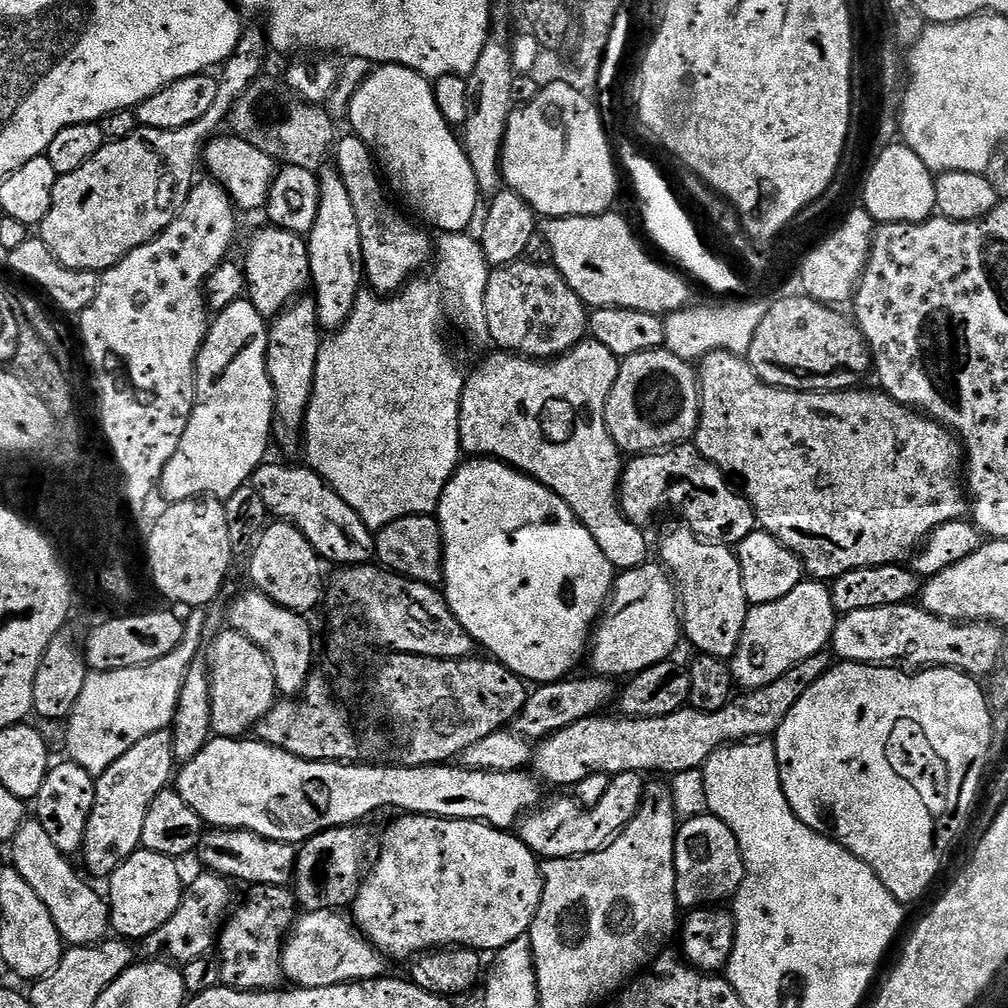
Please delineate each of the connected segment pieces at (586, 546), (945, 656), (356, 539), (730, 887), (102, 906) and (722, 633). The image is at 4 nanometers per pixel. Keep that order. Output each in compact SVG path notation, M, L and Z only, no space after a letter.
M472 458L461 463L442 494L438 519L444 543L444 578L442 581L444 600L450 606L454 618L458 618L458 622L462 622L466 634L470 634L470 638L475 640L481 649L485 648L488 651L485 653L491 659L506 665L515 676L525 682L533 680L531 683L539 686L553 684L555 680L571 677L577 671L577 669L575 670L576 663L583 656L585 659L586 653L589 651L590 641L594 636L594 625L599 621L608 603L614 583L612 563L610 558L606 558L606 554L602 554L602 550L598 547L597 533L586 530L586 526L582 526L582 522L573 514L570 506L566 506L566 502L562 502L562 498L558 498L558 494L554 494L549 488L542 486L537 480L533 480L531 476L516 471L509 464L503 464L502 461L491 458Z
M909 602L907 604L895 604L894 606L882 606L881 608L875 608L874 610L854 610L853 612L843 613L837 619L836 628L832 632L832 638L830 641L830 648L833 653L841 661L851 662L854 664L871 664L873 666L888 666L893 662L900 662L896 660L904 660L908 656L908 660L912 666L935 666L937 668L956 668L959 672L967 672L969 676L973 678L984 678L992 672L1000 663L1000 652L1003 649L1003 642L1006 639L1005 633L997 625L991 622L953 622L950 620L943 620L938 618L934 614L930 614L922 606L917 606L915 603Z
M265 462L252 475L250 487L258 490L269 513L281 521L295 521L295 516L304 508L302 527L306 542L314 546L321 561L328 563L329 560L332 566L351 566L366 564L373 559L376 551L373 529L365 526L356 511L342 502L342 498L338 498L336 491L313 468L291 468L288 464Z
M711 814L695 816L677 827L674 866L676 903L684 910L731 901L744 880L744 859L738 838L734 838L726 822Z
M34 818L25 820L24 825L14 834L10 842L12 848L11 867L22 874L22 878L34 889L34 894L42 898L46 910L50 910L50 918L54 918L54 926L58 926L58 934L65 945L86 948L99 945L100 941L109 939L112 919L108 913L108 902L100 896L72 869L72 864L65 853L50 842L50 834L42 830L42 826Z
M687 526L672 528L660 540L659 563L674 577L678 589L678 604L682 609L682 632L697 649L697 653L714 656L728 662L736 653L738 642L742 638L742 626L746 626L746 614L750 607L746 590L742 586L742 570L735 551L727 544L713 544L694 535Z

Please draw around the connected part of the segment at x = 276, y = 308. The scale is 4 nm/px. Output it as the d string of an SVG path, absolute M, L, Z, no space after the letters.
M275 226L260 228L252 238L252 245L242 259L246 298L265 318L275 318L292 303L305 295L312 283L310 254L305 237Z

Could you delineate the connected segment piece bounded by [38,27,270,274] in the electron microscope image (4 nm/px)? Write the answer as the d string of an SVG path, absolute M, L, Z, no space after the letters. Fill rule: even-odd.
M245 27L240 33L240 41L234 54L222 65L218 76L218 98L214 98L214 106L210 106L208 113L198 118L198 122L182 126L176 132L137 127L136 132L126 138L107 141L102 150L98 150L98 154L94 154L90 162L78 166L78 170L65 176L57 176L50 210L38 226L38 238L48 247L50 254L54 254L54 258L58 258L58 262L62 262L62 266L70 270L103 274L119 260L126 258L126 254L138 250L138 246L163 234L184 211L184 204L197 179L196 164L198 168L204 145L225 127L231 108L265 71L264 63L268 60L268 52L270 53L270 45L267 31L263 27Z

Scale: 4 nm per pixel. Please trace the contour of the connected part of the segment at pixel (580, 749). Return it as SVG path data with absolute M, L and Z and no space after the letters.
M831 651L814 654L786 670L782 678L761 688L741 691L741 696L733 695L720 712L700 712L694 707L685 706L674 714L658 718L634 718L619 714L597 714L582 718L574 722L574 726L566 726L552 736L545 736L535 745L531 771L545 785L557 784L568 790L599 772L614 777L627 772L675 774L682 770L703 769L710 754L729 742L768 738L776 733L794 702L798 702L798 698L802 698L802 694L806 694L814 682L823 678L833 664Z

